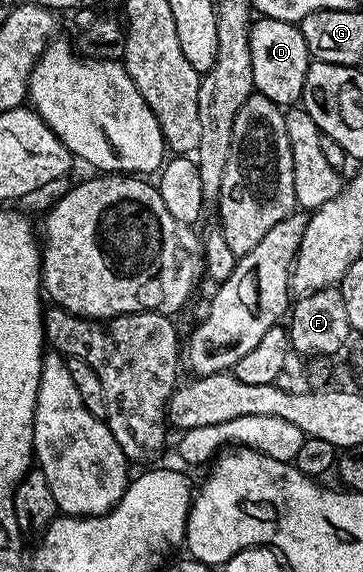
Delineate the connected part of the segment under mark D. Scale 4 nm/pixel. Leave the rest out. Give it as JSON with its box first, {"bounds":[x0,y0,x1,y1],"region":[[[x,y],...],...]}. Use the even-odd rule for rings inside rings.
{"bounds":[250,16,310,107],"region":[[[266,16],[253,20],[250,53],[254,67],[252,84],[255,92],[266,95],[266,99],[281,107],[295,106],[304,96],[310,64],[308,44],[299,24],[270,19]]]}

